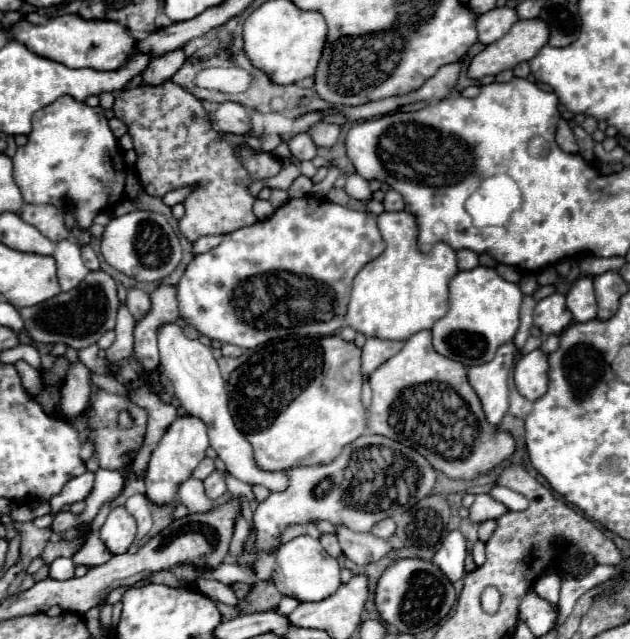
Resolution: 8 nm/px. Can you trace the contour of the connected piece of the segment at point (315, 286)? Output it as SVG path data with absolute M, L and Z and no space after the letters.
M317 197L291 199L269 219L253 227L241 227L223 237L223 241L187 265L177 285L179 315L211 341L253 349L277 337L297 335L331 335L343 327L353 279L359 269L381 255L385 241L377 229L375 215L351 211Z

